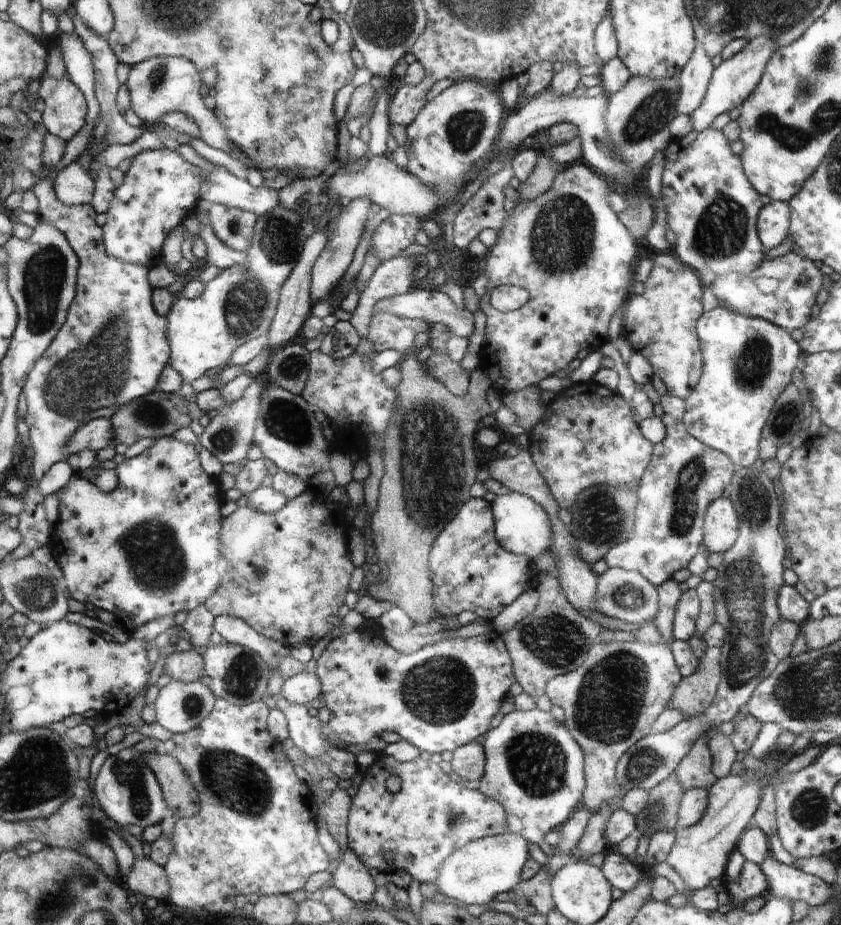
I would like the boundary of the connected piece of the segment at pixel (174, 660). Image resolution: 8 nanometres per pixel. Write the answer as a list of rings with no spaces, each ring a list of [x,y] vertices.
[[[194,649],[185,652],[173,650],[171,654],[166,655],[165,679],[191,683],[202,678],[205,671],[205,662],[202,655]]]

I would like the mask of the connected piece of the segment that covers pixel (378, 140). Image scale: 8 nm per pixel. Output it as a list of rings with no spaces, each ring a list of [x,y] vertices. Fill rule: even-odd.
[[[385,88],[379,97],[373,114],[368,121],[370,129],[370,142],[368,142],[370,155],[388,154],[386,142],[391,134],[392,124],[389,119],[389,104],[391,101],[388,89]]]

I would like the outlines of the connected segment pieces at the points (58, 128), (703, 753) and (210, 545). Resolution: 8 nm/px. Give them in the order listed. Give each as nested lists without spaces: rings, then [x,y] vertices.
[[[44,74],[39,82],[40,88],[38,93],[45,102],[45,109],[42,113],[42,124],[48,133],[58,136],[63,141],[69,141],[86,123],[86,96],[68,77],[56,80]]]
[[[705,734],[692,745],[688,754],[680,761],[674,773],[685,789],[710,790],[718,780],[714,773],[714,759]]]
[[[160,437],[156,444],[146,449],[138,456],[130,459],[124,459],[117,464],[118,484],[116,488],[104,492],[100,490],[93,482],[84,479],[80,475],[74,475],[69,483],[63,488],[60,494],[60,513],[57,522],[54,524],[53,533],[50,535],[48,545],[53,551],[53,558],[58,566],[64,572],[64,582],[67,585],[68,596],[84,604],[93,604],[97,609],[104,609],[113,612],[120,618],[121,622],[133,633],[138,626],[150,622],[150,620],[159,620],[172,618],[177,612],[184,610],[188,612],[194,610],[197,606],[204,605],[219,589],[220,574],[218,574],[218,560],[223,555],[223,543],[220,538],[220,490],[218,486],[210,480],[210,476],[202,470],[198,462],[198,454],[194,452],[191,444],[186,444],[172,437]]]

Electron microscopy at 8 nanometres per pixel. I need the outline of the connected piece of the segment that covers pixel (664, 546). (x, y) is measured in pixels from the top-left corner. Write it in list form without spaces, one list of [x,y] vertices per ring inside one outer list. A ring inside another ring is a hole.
[[[674,395],[661,396],[664,410],[662,422],[665,437],[654,446],[651,462],[637,486],[638,504],[635,508],[635,525],[629,540],[613,546],[604,562],[643,574],[655,587],[687,564],[702,544],[702,518],[712,501],[722,496],[730,484],[732,459],[722,451],[700,442],[686,427],[686,402]]]

